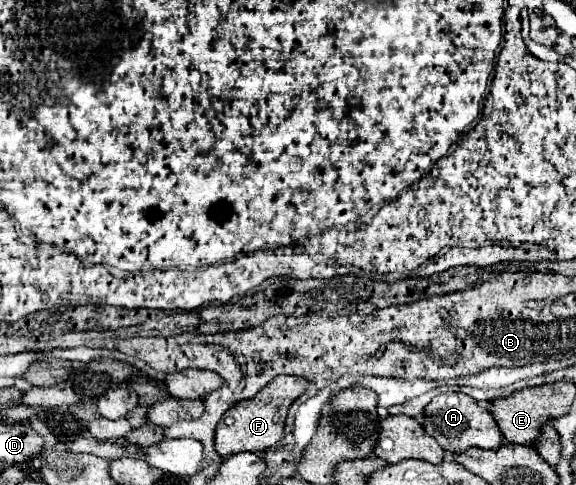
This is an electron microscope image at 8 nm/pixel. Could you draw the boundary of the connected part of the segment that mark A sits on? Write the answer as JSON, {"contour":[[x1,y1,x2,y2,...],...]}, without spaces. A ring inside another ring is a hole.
{"contour":[[444,392,436,396,428,406,426,406,426,422,422,424,424,430,436,438,436,442,452,454,460,454,460,450,468,450,472,446,476,448,486,448,486,450,498,450,504,442,504,436,500,436,500,430,490,416,492,412,484,406,480,406,474,398,458,394,458,392]]}

